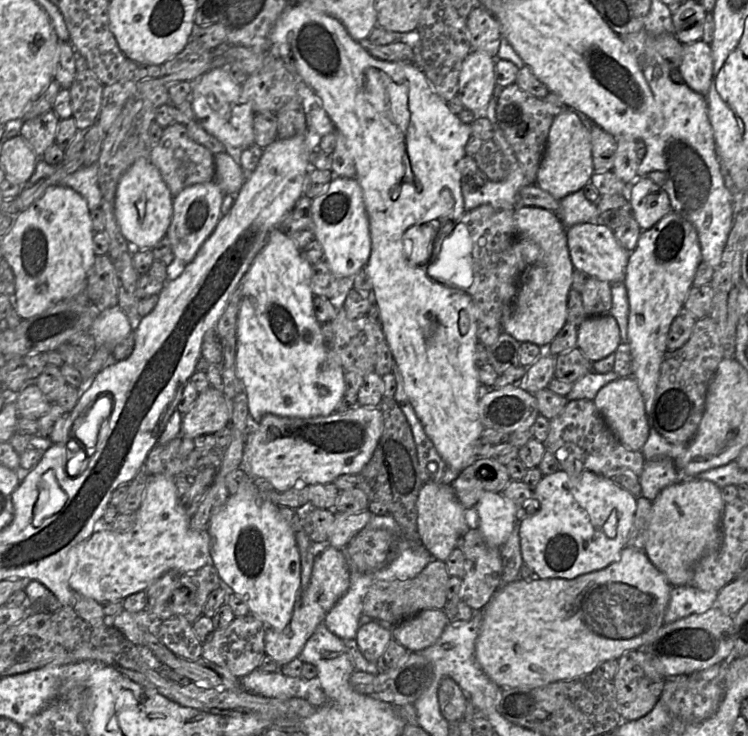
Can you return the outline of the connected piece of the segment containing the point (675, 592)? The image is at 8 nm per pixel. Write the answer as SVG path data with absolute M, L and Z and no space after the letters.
M692 585L672 587L664 623L670 624L691 614L708 611L714 607L717 596L718 592L702 591Z

